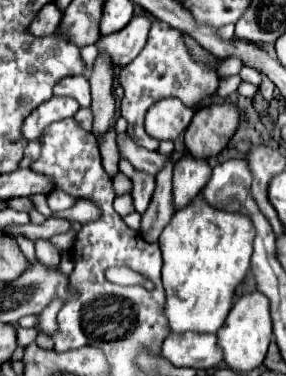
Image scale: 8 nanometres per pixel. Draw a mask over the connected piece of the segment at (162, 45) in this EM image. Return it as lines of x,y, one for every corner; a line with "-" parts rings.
154,20
144,50
120,72
120,84
124,88
120,114
128,120
128,134
138,146
144,146
146,150
157,150
160,144
144,130
144,114
152,104
156,104
162,98
180,98
188,108
192,108
204,98
212,98
218,90
218,82
206,82
204,68
188,60
186,54
188,50
182,42
182,36
178,32
172,34
170,24

